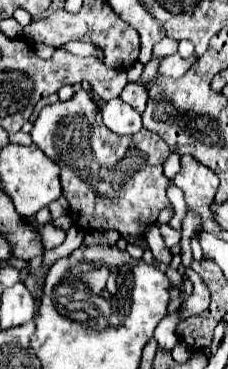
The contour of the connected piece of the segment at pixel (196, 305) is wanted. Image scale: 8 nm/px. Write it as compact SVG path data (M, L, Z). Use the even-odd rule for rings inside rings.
M186 269L186 277L192 281L194 291L192 291L192 295L180 305L180 309L178 309L180 321L182 321L182 319L188 319L188 317L192 317L192 315L202 313L202 311L208 307L208 303L210 303L210 293L208 293L208 289L204 287L200 275L194 273L192 269Z

